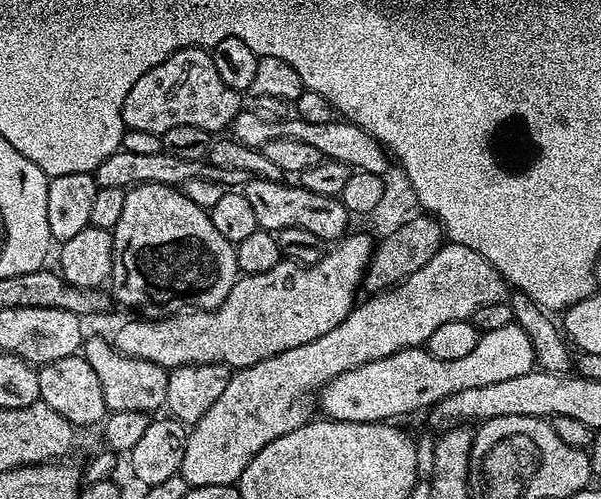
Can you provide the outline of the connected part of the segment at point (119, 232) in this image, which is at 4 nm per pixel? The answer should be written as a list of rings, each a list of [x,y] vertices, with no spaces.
[[[145,183],[144,185],[133,185],[127,190],[125,208],[121,211],[121,219],[117,222],[117,227],[113,230],[113,247],[115,248],[115,254],[113,255],[113,271],[111,272],[111,280],[109,282],[110,292],[113,294],[113,297],[113,292],[115,292],[115,297],[121,304],[128,305],[131,309],[136,309],[139,312],[136,314],[142,315],[147,319],[174,317],[176,313],[193,309],[216,309],[225,299],[225,295],[229,295],[229,291],[233,291],[235,282],[241,276],[239,264],[237,263],[237,255],[235,254],[235,246],[232,245],[229,239],[225,239],[225,235],[218,233],[217,227],[213,227],[213,219],[211,218],[210,212],[197,207],[197,203],[193,203],[193,199],[189,199],[183,194],[182,188],[174,185]]]

